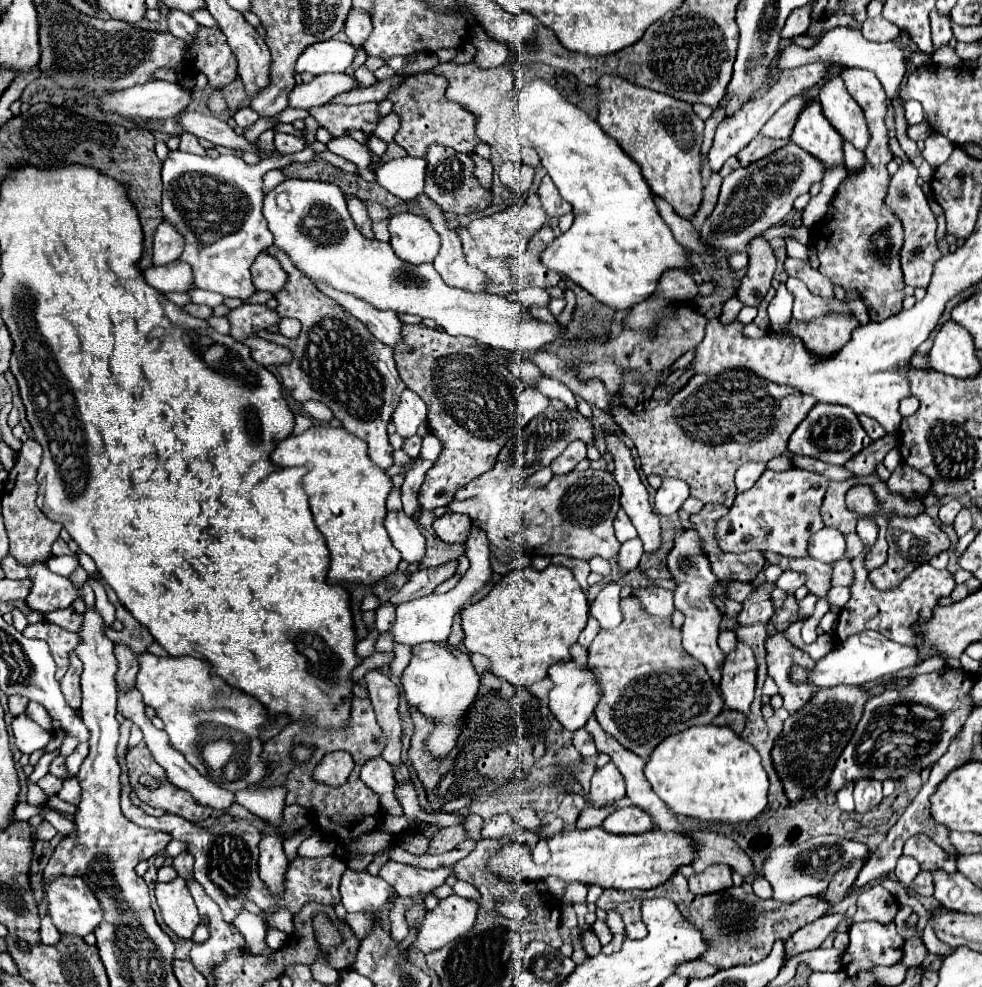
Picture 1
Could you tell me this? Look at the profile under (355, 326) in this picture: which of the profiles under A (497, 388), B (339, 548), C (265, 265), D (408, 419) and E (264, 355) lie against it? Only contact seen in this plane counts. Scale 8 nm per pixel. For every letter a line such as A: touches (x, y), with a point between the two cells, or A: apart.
A: touches (397, 370)
B: touches (366, 446)
C: touches (281, 267)
D: touches (397, 404)
E: touches (278, 344)

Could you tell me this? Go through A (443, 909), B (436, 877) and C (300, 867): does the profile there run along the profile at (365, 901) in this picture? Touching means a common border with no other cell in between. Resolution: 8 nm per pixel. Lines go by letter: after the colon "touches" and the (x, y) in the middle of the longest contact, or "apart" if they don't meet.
A: apart
B: touches (388, 883)
C: touches (339, 884)

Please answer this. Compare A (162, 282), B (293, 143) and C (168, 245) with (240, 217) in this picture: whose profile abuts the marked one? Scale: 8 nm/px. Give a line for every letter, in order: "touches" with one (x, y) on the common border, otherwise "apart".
A: touches (190, 270)
B: touches (295, 152)
C: touches (180, 232)

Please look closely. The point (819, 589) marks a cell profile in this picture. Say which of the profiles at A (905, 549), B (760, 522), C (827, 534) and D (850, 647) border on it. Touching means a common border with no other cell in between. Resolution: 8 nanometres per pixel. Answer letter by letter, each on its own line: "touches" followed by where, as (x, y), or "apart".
A: apart
B: touches (784, 555)
C: touches (818, 559)
D: apart

